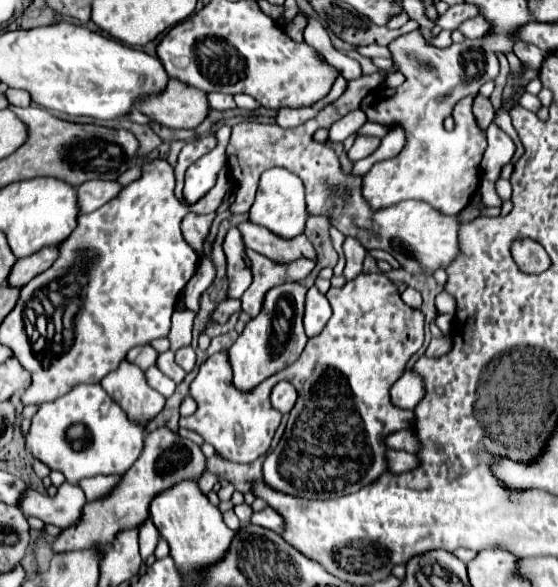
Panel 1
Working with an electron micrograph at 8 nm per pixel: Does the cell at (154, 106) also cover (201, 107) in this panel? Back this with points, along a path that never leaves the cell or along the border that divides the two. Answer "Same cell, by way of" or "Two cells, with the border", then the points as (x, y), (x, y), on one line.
Same cell, by way of (191, 110)

